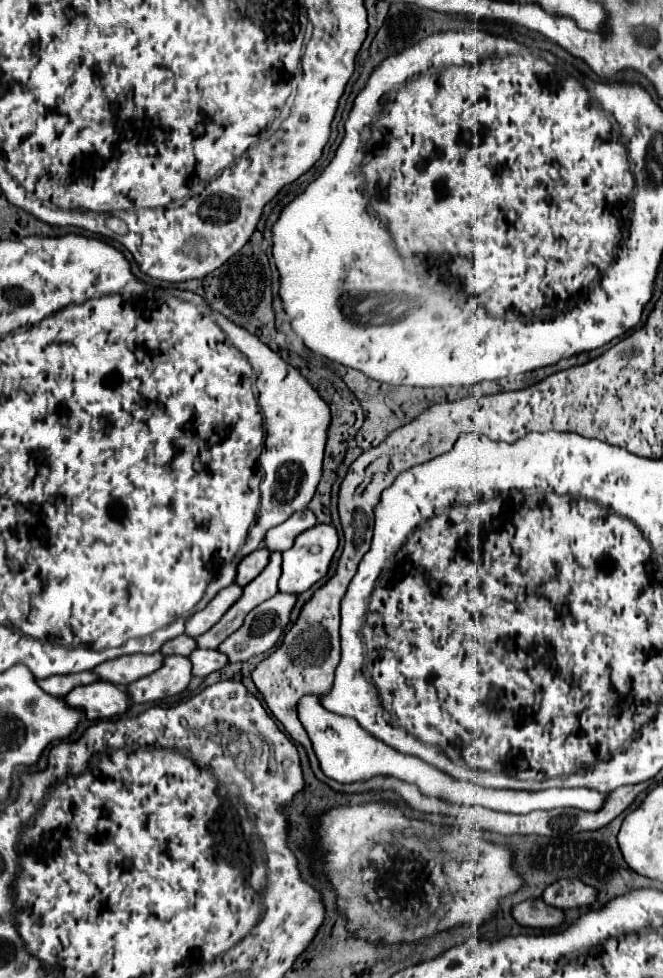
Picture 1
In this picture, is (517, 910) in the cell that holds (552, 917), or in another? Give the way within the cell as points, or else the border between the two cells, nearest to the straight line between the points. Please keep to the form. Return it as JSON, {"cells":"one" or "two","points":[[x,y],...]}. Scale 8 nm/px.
{"cells":"one","points":[[535,914]]}

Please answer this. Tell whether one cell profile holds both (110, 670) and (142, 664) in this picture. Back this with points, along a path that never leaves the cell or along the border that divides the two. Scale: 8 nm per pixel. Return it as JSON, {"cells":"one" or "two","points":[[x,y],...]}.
{"cells":"one","points":[[126,669]]}

